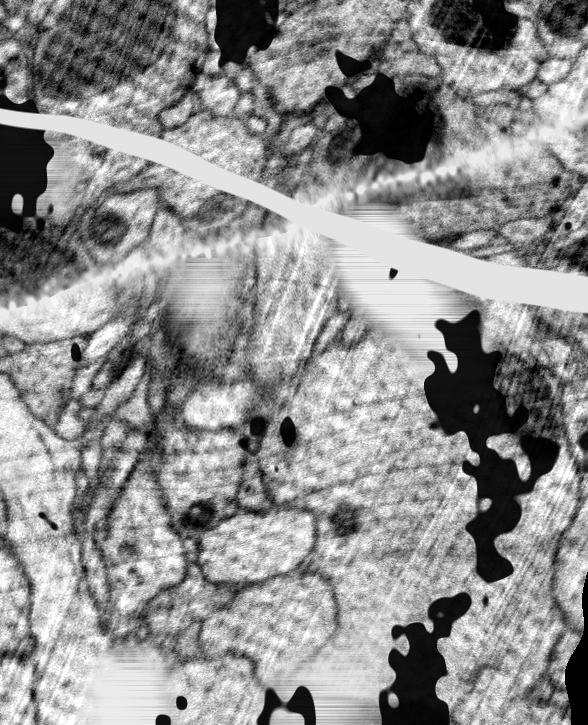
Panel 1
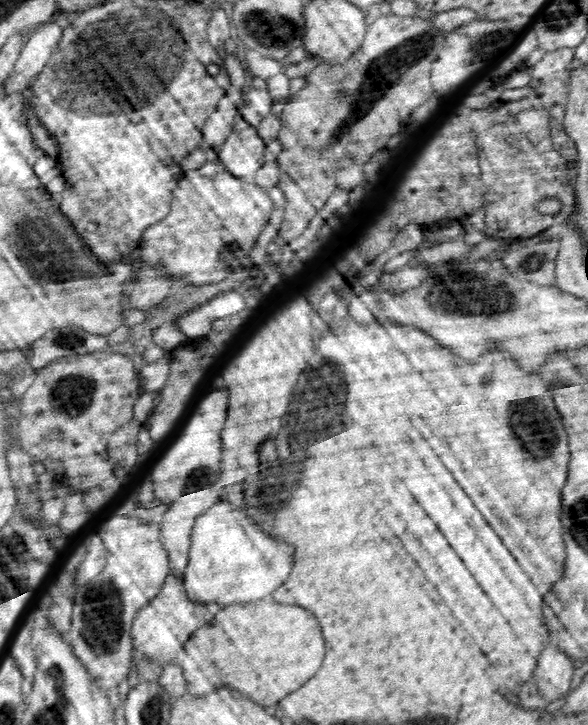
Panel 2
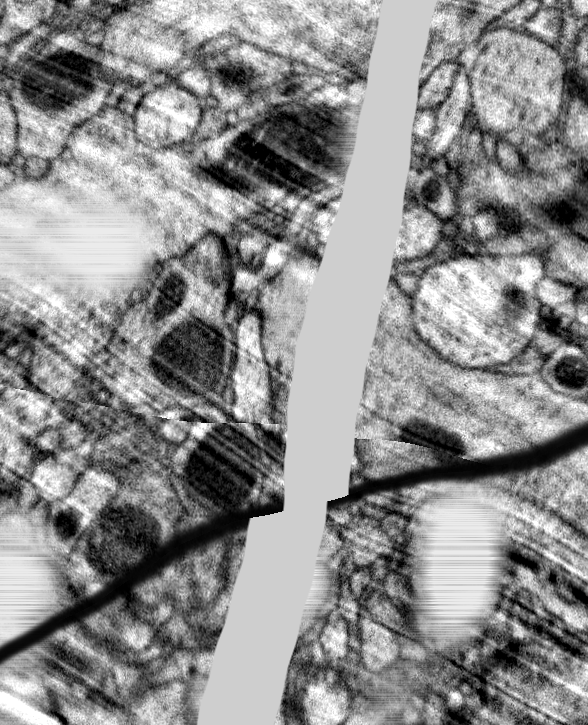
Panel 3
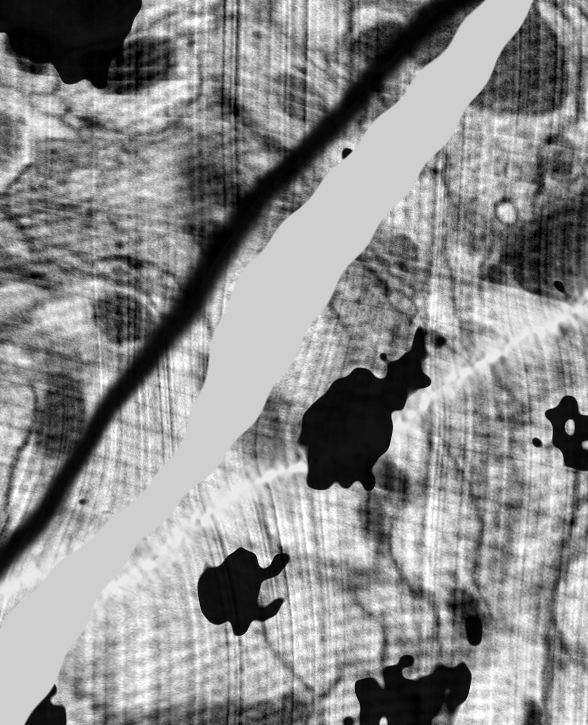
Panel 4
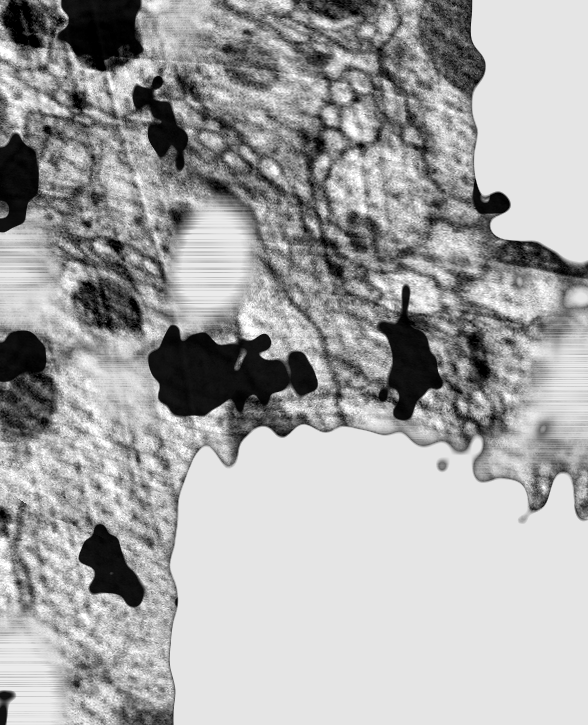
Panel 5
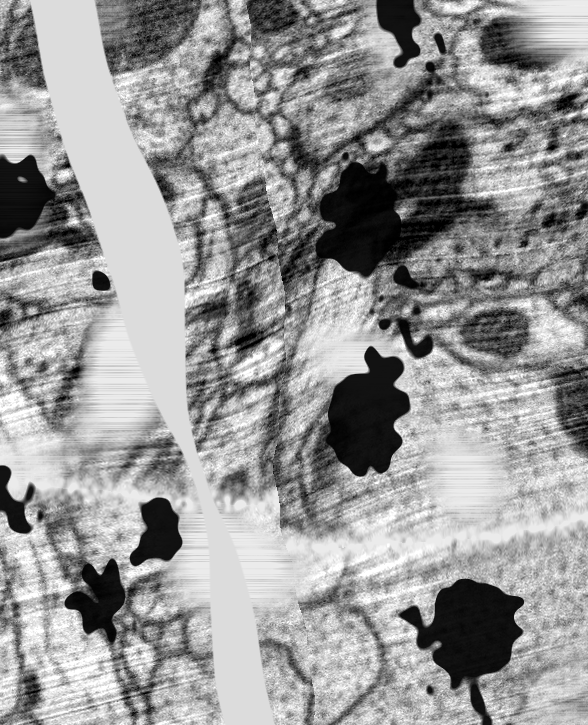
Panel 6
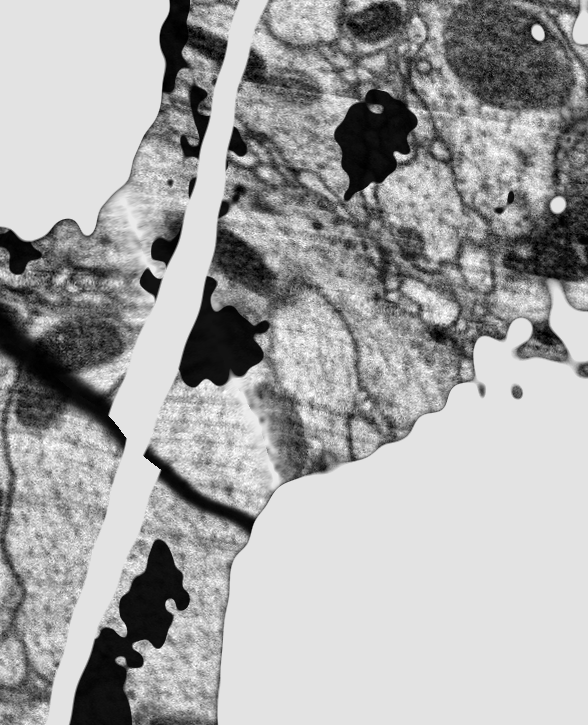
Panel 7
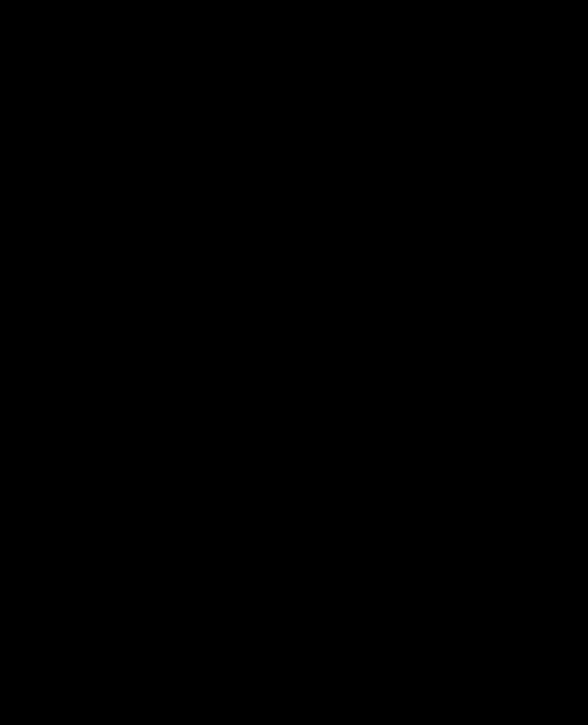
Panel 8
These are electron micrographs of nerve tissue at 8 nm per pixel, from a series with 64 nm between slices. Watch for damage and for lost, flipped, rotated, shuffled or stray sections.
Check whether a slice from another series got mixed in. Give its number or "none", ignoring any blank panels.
3

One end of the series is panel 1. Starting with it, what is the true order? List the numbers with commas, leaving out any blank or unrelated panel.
1, 6, 4, 5, 7, 2

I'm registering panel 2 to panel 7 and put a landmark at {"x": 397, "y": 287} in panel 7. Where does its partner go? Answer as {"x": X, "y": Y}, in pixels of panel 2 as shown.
{"x": 245, "y": 302}

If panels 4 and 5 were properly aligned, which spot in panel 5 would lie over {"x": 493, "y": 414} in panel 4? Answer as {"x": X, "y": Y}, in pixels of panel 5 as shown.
{"x": 464, "y": 415}

